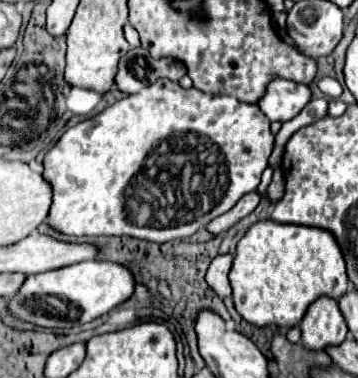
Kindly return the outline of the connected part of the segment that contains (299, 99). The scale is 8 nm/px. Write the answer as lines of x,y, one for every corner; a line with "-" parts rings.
278,76
268,82
264,96
258,100
258,106
272,122
286,122
294,118
308,104
308,100
310,88
306,84

